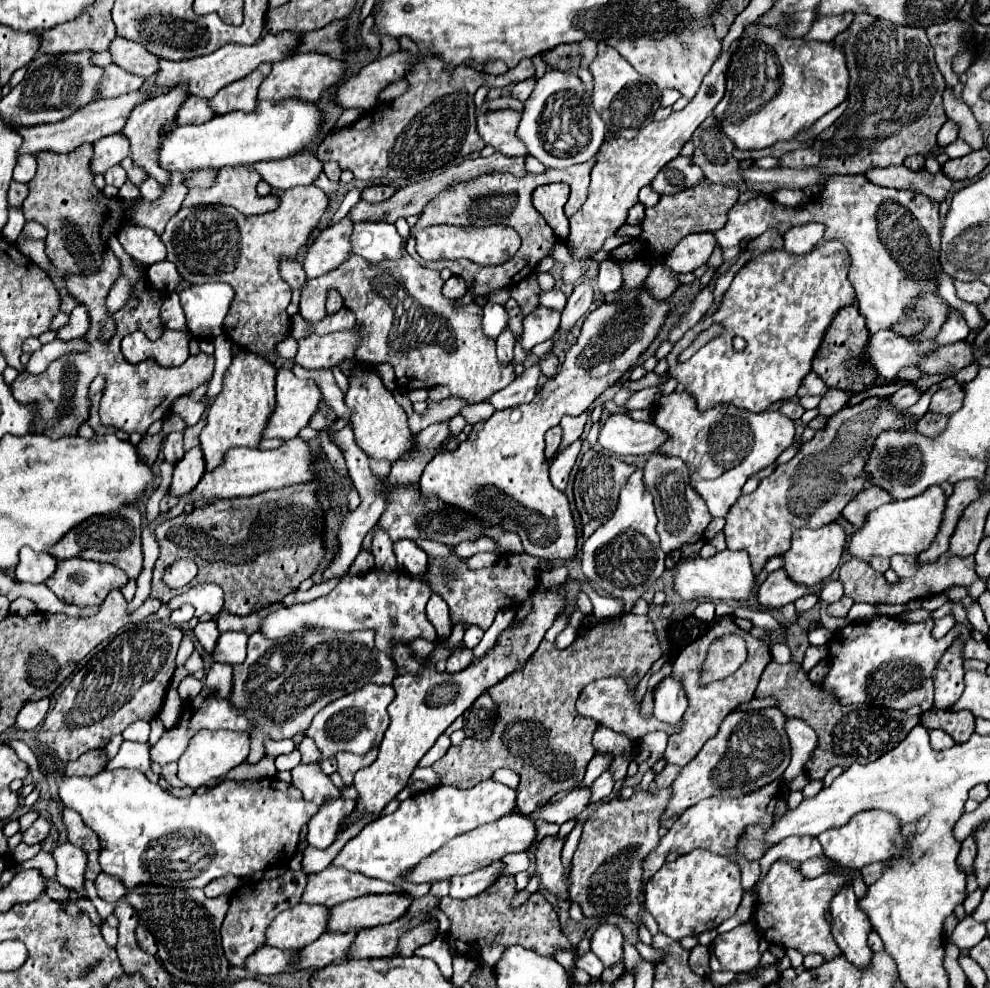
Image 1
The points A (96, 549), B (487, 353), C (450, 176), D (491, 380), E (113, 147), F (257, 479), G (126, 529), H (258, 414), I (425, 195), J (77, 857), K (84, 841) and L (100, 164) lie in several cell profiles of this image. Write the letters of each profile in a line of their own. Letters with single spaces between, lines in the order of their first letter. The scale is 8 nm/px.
A G
B D
C I
E L
F
H
J
K

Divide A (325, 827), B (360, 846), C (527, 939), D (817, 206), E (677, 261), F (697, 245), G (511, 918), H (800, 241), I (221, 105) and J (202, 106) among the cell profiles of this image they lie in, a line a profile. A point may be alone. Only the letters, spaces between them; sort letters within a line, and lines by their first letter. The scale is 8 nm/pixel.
A
B
C G
D
E F
H
I
J

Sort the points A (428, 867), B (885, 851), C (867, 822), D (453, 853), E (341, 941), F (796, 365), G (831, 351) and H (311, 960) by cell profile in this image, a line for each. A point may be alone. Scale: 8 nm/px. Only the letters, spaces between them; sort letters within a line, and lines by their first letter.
A D
B C
E H
F
G

